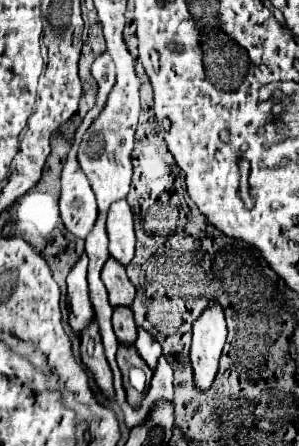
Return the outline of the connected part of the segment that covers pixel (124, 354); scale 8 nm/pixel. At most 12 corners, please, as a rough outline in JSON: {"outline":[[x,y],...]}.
{"outline":[[119,344],[117,364],[123,376],[131,366],[145,368],[135,346]]}

